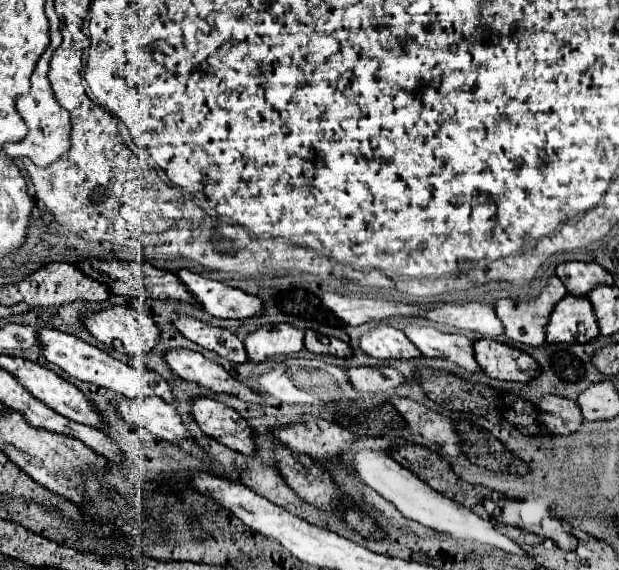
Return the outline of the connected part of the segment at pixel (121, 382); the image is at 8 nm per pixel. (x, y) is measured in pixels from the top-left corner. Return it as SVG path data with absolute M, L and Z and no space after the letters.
M38 329L38 335L40 335L40 345L42 345L44 357L50 363L58 365L64 373L68 373L74 379L94 383L98 387L106 387L114 393L120 393L120 395L128 397L128 399L146 399L146 397L156 395L156 397L164 399L166 403L174 401L174 393L172 393L170 385L158 373L154 373L150 369L134 369L130 365L124 365L122 361L110 357L102 349L98 349L94 345L88 345L88 343L80 341L78 337L56 331L56 329Z

